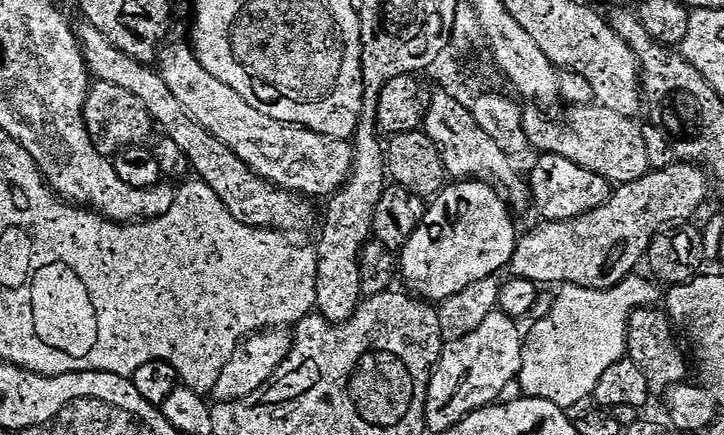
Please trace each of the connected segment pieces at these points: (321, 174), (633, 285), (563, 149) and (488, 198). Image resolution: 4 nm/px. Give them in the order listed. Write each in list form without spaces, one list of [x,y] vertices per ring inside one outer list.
[[[187,43],[170,44],[158,56],[159,74],[170,94],[174,94],[174,98],[190,110],[192,117],[218,138],[218,142],[234,150],[250,170],[277,188],[299,192],[309,198],[331,197],[347,182],[352,173],[352,145],[349,141],[323,136],[309,128],[301,128],[299,124],[283,124],[270,118],[270,114],[262,114],[262,110],[254,110],[242,94],[230,90],[226,82],[218,82],[218,78],[202,66]]]
[[[640,275],[627,276],[612,288],[579,288],[576,284],[569,284],[557,291],[560,293],[557,294],[552,309],[533,326],[532,337],[529,335],[524,345],[518,385],[520,384],[524,391],[521,393],[525,397],[554,402],[559,408],[572,410],[575,404],[580,404],[593,395],[602,374],[619,360],[625,359],[628,351],[628,320],[633,312],[657,303],[657,285],[647,275]]]
[[[595,102],[591,104],[581,104],[573,107],[571,111],[573,112],[568,116],[568,128],[563,128],[558,121],[547,120],[547,118],[544,117],[547,115],[545,115],[539,107],[525,107],[524,133],[526,134],[529,145],[531,145],[533,149],[536,147],[538,150],[537,153],[540,154],[570,158],[570,162],[574,162],[586,170],[594,170],[594,174],[606,178],[608,183],[613,186],[619,186],[626,182],[634,182],[638,178],[645,176],[652,168],[650,157],[646,154],[644,129],[639,123],[636,125],[637,121],[633,119],[633,117],[614,114],[614,110],[604,108],[601,104]]]
[[[462,180],[452,182],[445,187],[439,196],[427,205],[424,220],[413,232],[398,256],[398,272],[409,284],[417,297],[429,302],[439,302],[466,290],[470,282],[478,282],[487,276],[496,276],[499,268],[507,269],[512,263],[516,249],[518,231],[512,225],[514,219],[503,195],[483,180]]]

